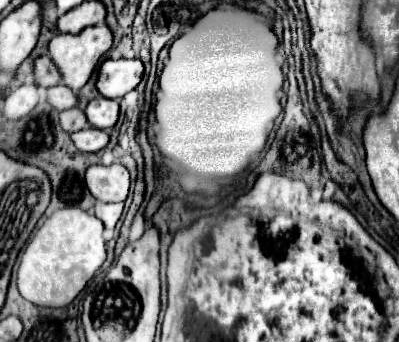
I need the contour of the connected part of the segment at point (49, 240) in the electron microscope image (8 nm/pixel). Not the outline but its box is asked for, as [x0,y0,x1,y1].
[18,208,106,308]

